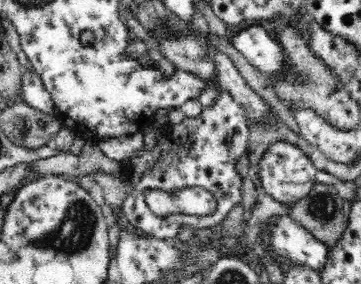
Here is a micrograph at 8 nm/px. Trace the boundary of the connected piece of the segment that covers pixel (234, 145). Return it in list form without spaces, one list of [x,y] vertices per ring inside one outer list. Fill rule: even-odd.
[[[219,86],[221,90],[216,92],[215,102],[211,106],[203,107],[201,114],[191,117],[185,117],[177,124],[168,124],[159,128],[157,142],[155,146],[145,146],[141,144],[137,150],[133,150],[122,162],[123,172],[121,177],[125,179],[125,188],[127,196],[121,205],[120,217],[125,226],[129,227],[136,234],[148,234],[155,239],[166,240],[168,238],[179,238],[185,229],[191,229],[191,232],[199,228],[214,228],[220,222],[227,218],[227,214],[241,204],[243,198],[243,185],[245,178],[242,178],[237,172],[237,162],[248,154],[250,142],[249,119],[245,106],[234,97],[231,91],[226,87]],[[199,187],[211,193],[215,197],[215,210],[213,214],[206,217],[185,217],[170,216],[165,218],[156,217],[151,209],[147,208],[144,200],[144,190],[147,188],[164,188],[171,190],[173,188]]]

